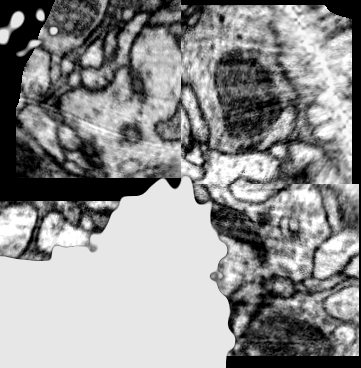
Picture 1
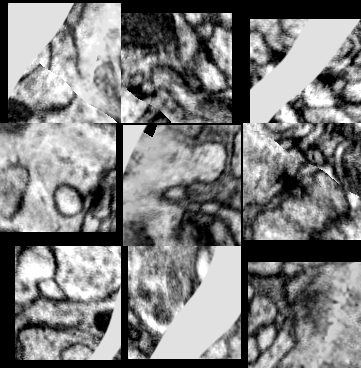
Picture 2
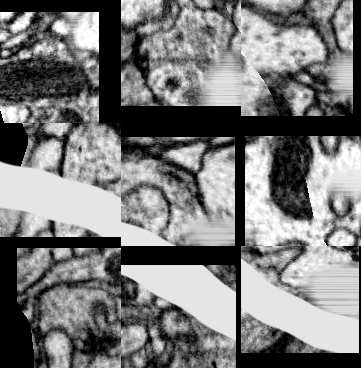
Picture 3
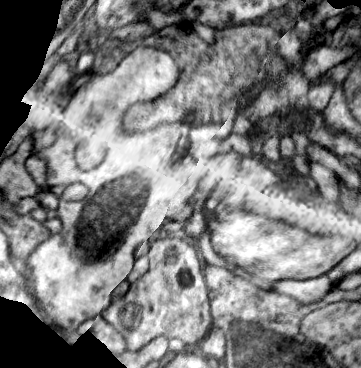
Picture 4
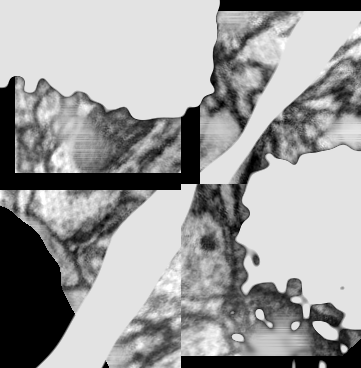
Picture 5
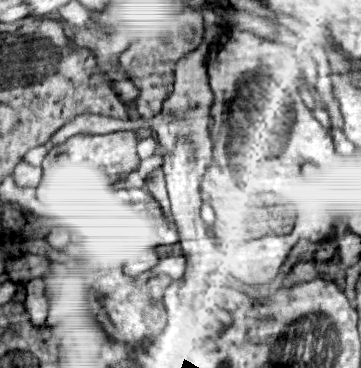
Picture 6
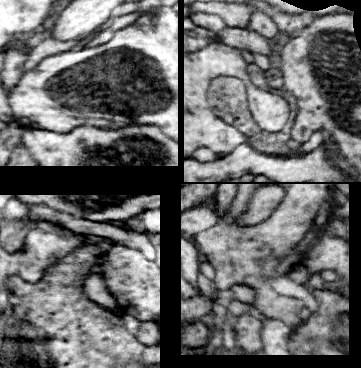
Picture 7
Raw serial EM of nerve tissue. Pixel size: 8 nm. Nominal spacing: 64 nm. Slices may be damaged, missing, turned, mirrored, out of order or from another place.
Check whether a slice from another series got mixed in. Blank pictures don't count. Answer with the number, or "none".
none

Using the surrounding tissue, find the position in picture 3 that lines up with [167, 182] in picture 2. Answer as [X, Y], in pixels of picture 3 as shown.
[270, 64]

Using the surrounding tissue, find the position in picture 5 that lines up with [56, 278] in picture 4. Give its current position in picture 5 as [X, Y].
[49, 199]

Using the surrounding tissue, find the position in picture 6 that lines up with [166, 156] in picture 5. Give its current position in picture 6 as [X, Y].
[192, 134]

